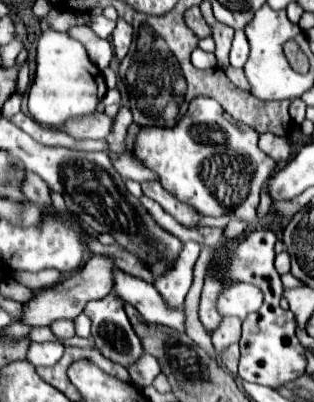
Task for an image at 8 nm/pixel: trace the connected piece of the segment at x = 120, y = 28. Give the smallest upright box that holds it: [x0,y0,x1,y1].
[112,19,134,59]

